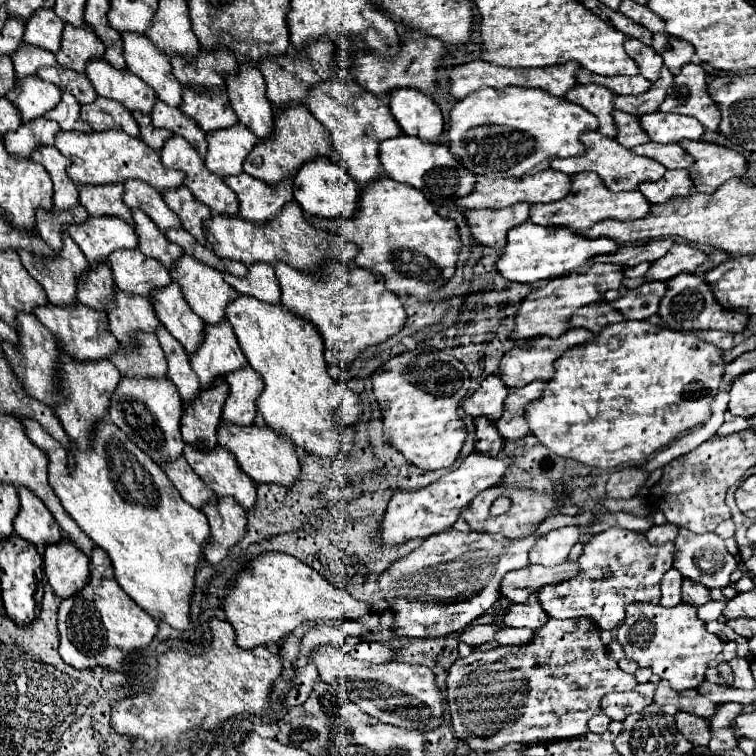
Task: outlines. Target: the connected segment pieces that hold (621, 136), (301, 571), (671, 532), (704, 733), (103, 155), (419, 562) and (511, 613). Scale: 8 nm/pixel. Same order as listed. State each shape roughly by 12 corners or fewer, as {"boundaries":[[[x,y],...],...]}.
{"boundaries":[[[614,111],[616,141],[626,149],[650,141],[638,117]],[[276,551],[232,579],[222,609],[242,649],[312,619],[380,615]],[[672,523],[654,525],[644,535],[652,545],[676,539]],[[682,713],[674,715],[676,729],[692,745],[708,745],[708,719]],[[60,131],[74,183],[180,187],[158,151],[124,131]],[[456,529],[378,585],[398,637],[462,631],[538,537]],[[530,595],[512,603],[502,619],[508,627],[538,629],[548,615]]]}

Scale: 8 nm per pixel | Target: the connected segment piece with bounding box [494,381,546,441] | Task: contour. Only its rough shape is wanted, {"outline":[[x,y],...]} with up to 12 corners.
{"outline":[[545,382],[512,389],[494,423],[504,441],[530,433],[524,407],[542,395]]}

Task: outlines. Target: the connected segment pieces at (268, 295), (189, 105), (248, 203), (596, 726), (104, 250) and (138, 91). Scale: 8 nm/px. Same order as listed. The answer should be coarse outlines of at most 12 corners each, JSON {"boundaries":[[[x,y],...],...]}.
{"boundaries":[[[252,263],[246,277],[224,273],[238,293],[280,303],[274,267]],[[184,87],[180,111],[206,133],[238,121],[226,89]],[[248,173],[224,177],[240,215],[268,223],[292,201],[292,177],[266,185]],[[596,713],[590,719],[592,733],[604,733],[610,719],[604,713]],[[88,217],[68,233],[92,267],[138,247],[120,217]],[[106,59],[86,65],[98,95],[150,113],[154,89]]]}

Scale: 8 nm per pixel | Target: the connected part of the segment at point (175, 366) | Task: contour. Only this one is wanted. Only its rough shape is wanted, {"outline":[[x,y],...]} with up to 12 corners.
{"outline":[[164,327],[156,337],[168,361],[168,377],[190,403],[198,375],[184,347]]}

